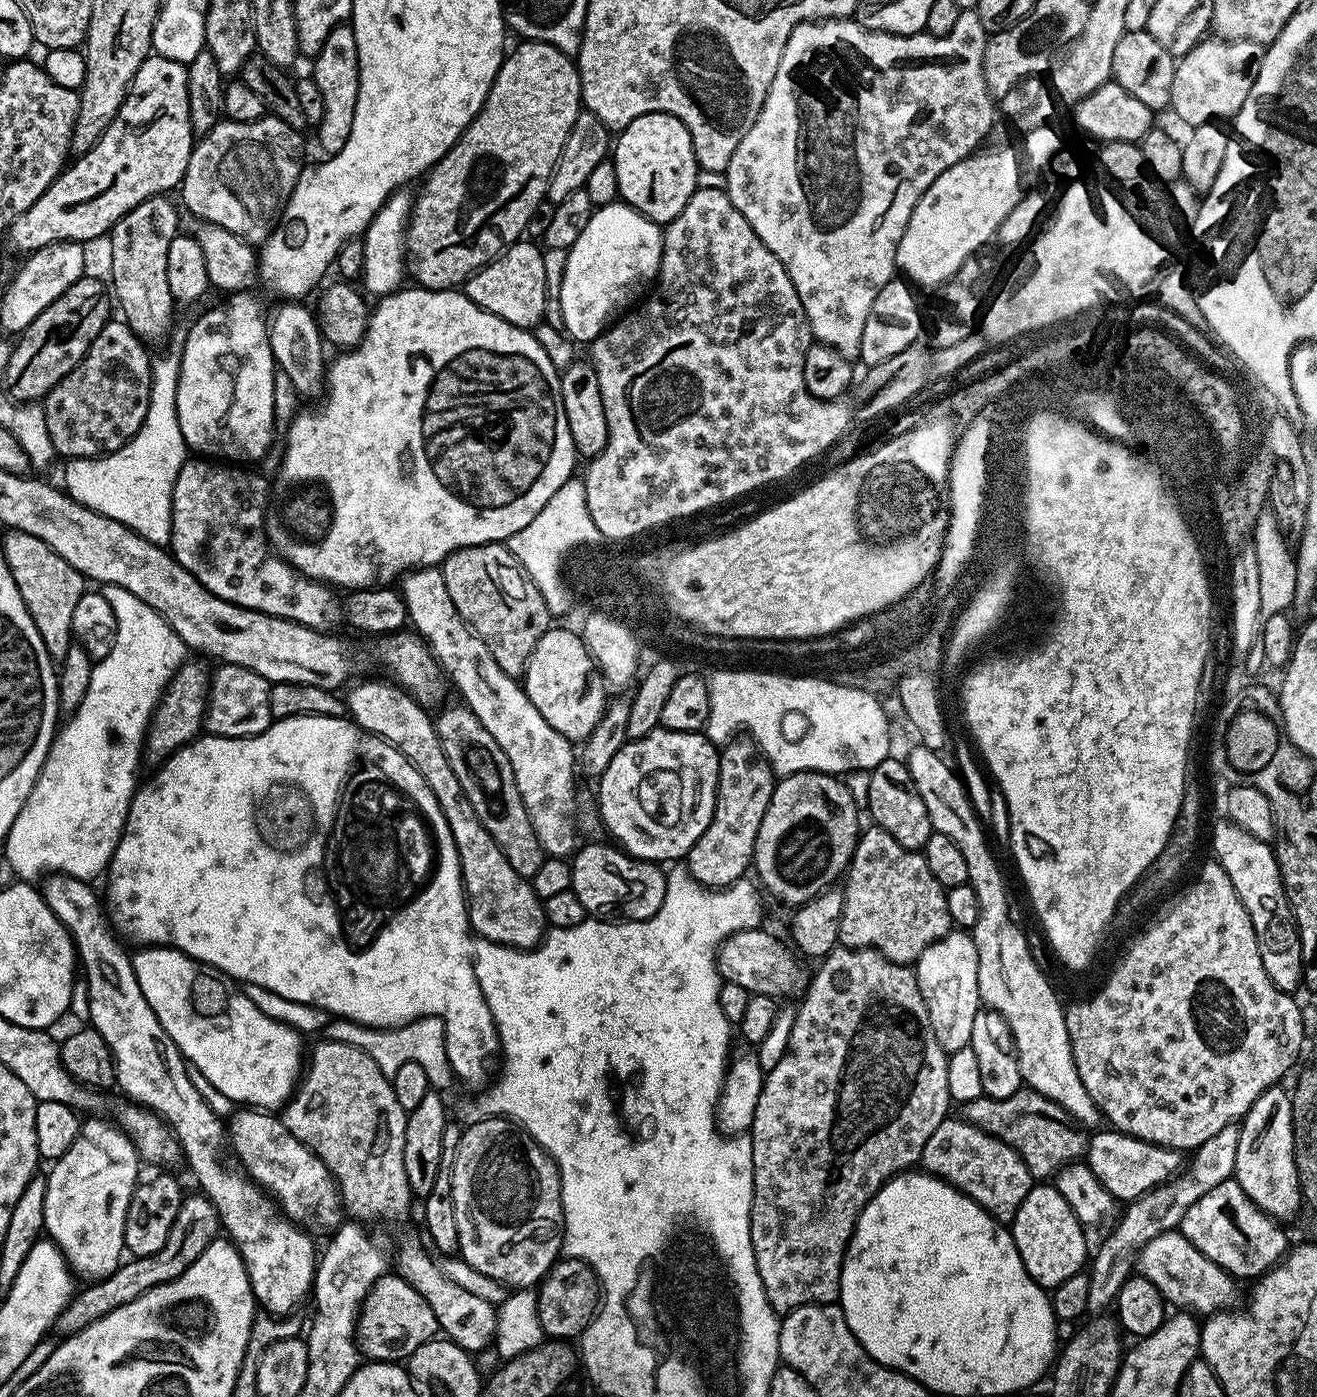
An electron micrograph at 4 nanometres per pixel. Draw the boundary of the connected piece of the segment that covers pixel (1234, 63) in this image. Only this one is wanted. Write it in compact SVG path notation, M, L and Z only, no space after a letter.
M1205 38L1190 51L1176 60L1174 70L1174 86L1170 86L1170 112L1173 112L1189 129L1200 124L1224 122L1224 119L1235 117L1236 111L1246 102L1246 94L1250 94L1250 86L1258 78L1258 70L1262 66L1262 58L1266 51L1265 45L1253 40L1221 40Z

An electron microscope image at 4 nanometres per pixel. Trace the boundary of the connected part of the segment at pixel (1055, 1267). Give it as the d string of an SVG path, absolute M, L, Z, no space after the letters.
M1037 1183L1028 1191L1026 1198L1018 1206L1018 1214L1012 1219L1010 1231L1030 1278L1034 1278L1034 1282L1045 1290L1054 1289L1066 1282L1066 1278L1081 1272L1089 1259L1090 1248L1088 1252L1088 1240L1084 1237L1085 1225L1081 1224L1074 1210L1070 1210L1066 1198L1062 1198L1062 1194L1058 1194L1058 1190L1051 1183Z

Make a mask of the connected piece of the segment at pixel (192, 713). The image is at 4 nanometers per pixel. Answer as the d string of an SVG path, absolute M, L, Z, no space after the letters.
M191 662L181 664L180 669L172 675L172 681L152 712L152 720L144 738L143 751L146 753L147 763L149 760L152 766L163 764L172 753L186 744L191 744L201 735L209 683L209 669Z

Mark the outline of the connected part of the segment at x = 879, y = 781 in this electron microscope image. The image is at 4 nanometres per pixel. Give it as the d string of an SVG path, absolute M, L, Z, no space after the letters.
M886 759L873 768L869 776L869 804L866 812L868 816L872 815L871 823L886 830L886 834L890 834L894 842L913 850L923 850L934 829L926 810L926 802L922 802L922 798L912 787L907 763L903 759Z

